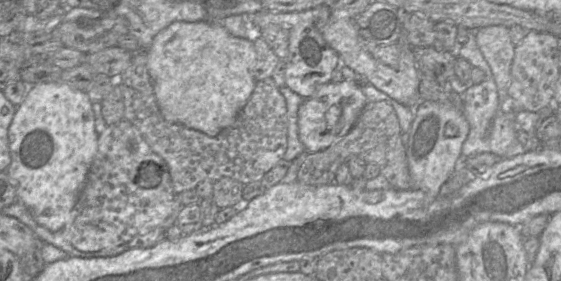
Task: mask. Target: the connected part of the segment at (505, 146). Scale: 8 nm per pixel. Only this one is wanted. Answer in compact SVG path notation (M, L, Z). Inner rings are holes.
M469 30L469 38L460 47L458 57L467 60L472 67L481 69L485 78L479 84L468 86L466 91L461 94L461 111L470 127L461 149L461 156L469 158L480 153L490 152L502 159L527 152L517 140L516 132L522 130L530 136L536 136L536 129L540 123L540 113L523 109L517 113L501 112L496 82L489 64L477 46L475 32L476 30Z

